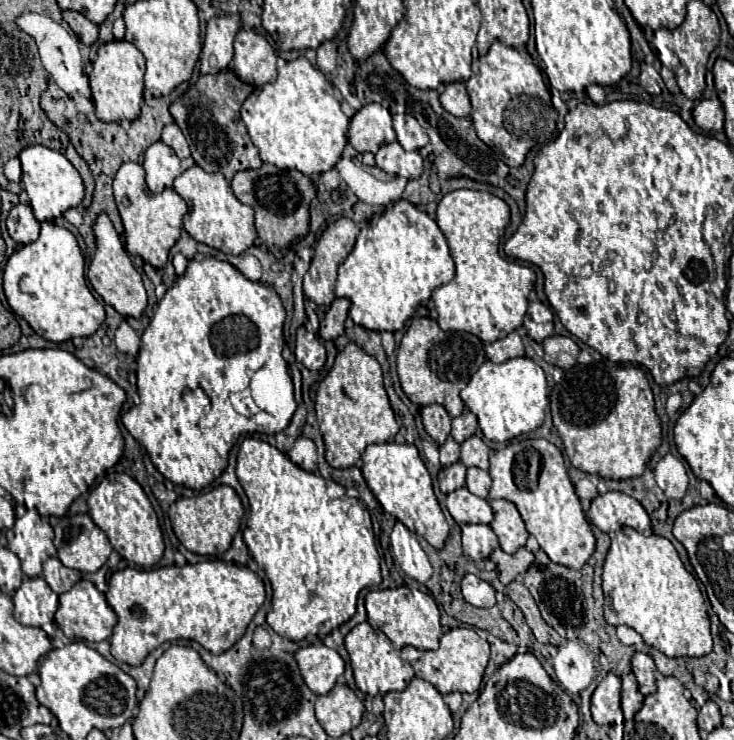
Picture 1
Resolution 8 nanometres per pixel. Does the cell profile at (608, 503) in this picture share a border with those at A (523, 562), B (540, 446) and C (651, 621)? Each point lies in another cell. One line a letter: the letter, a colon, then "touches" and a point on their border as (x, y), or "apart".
A: apart
B: touches (587, 516)
C: touches (632, 528)

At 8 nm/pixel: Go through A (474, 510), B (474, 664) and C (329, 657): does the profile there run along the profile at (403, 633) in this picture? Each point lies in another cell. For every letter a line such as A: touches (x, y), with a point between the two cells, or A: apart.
A: apart
B: touches (425, 649)
C: apart

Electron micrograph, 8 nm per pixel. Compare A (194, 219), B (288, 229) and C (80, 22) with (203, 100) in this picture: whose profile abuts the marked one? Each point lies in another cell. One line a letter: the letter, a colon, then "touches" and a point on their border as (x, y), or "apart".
A: touches (213, 171)
B: touches (246, 168)
C: apart

